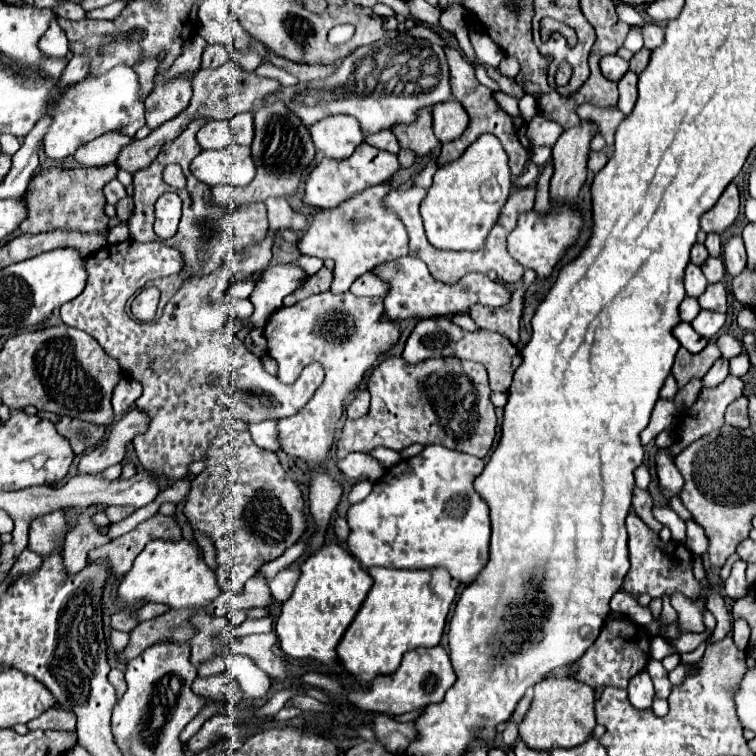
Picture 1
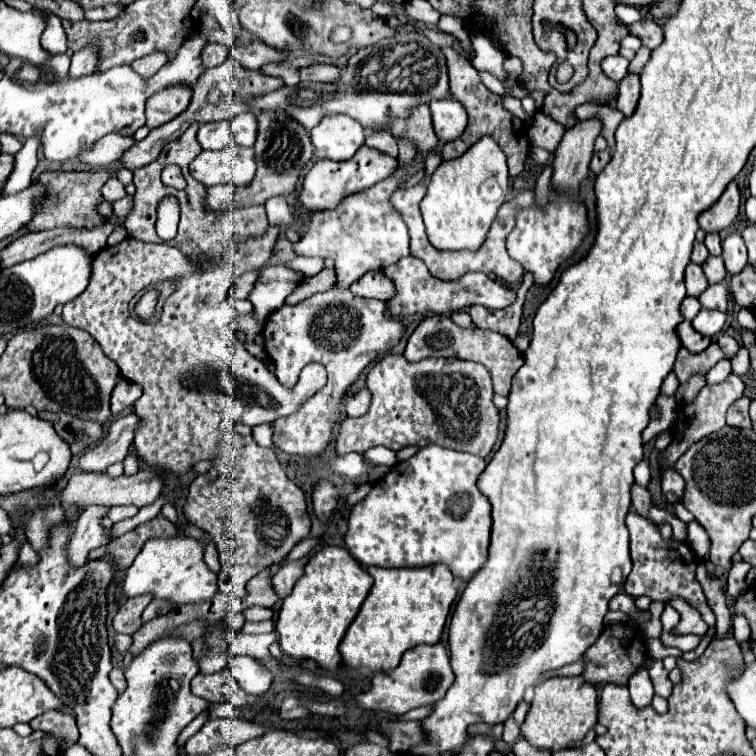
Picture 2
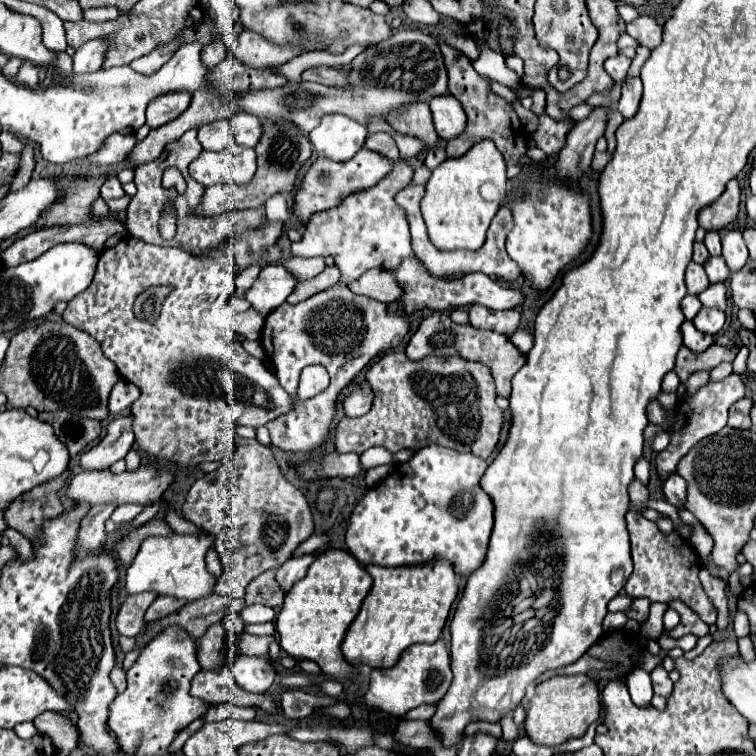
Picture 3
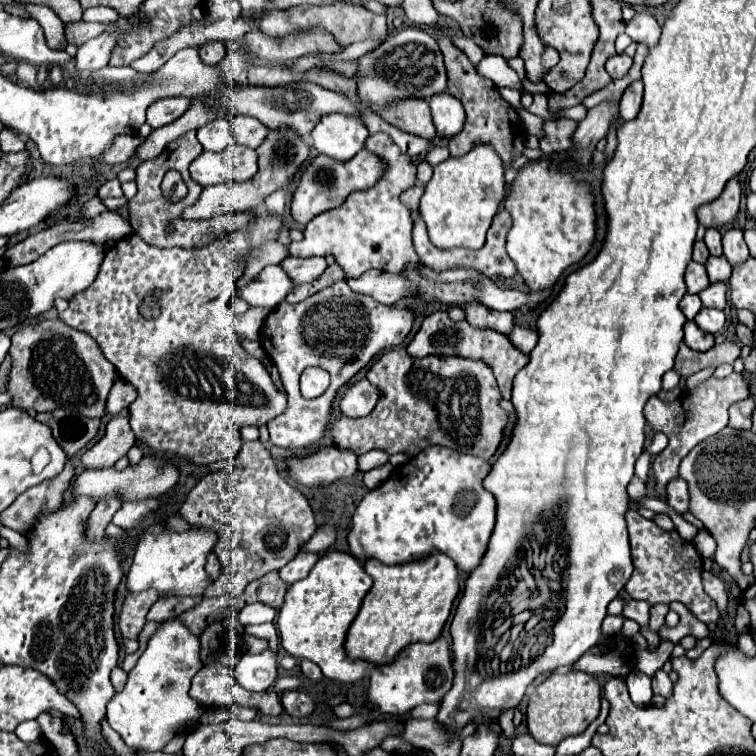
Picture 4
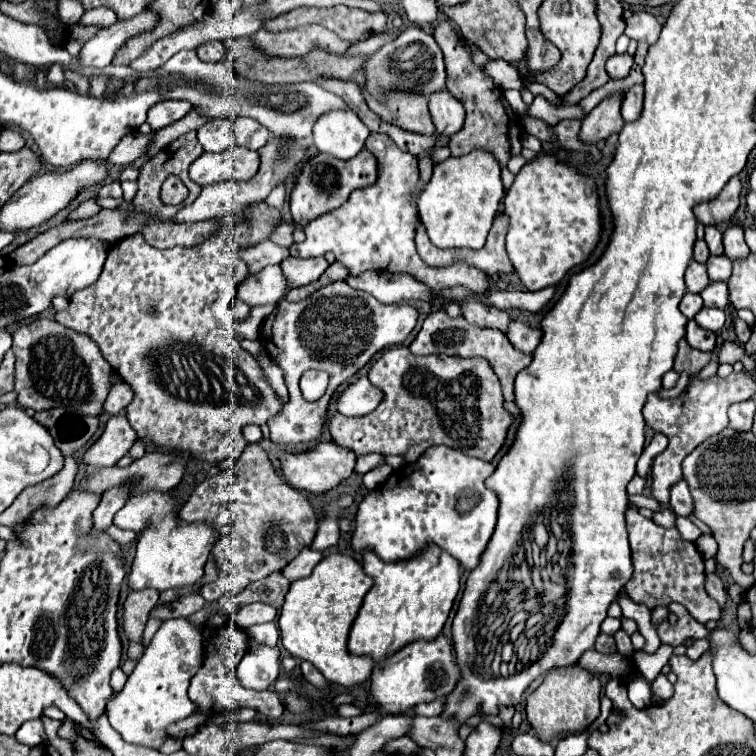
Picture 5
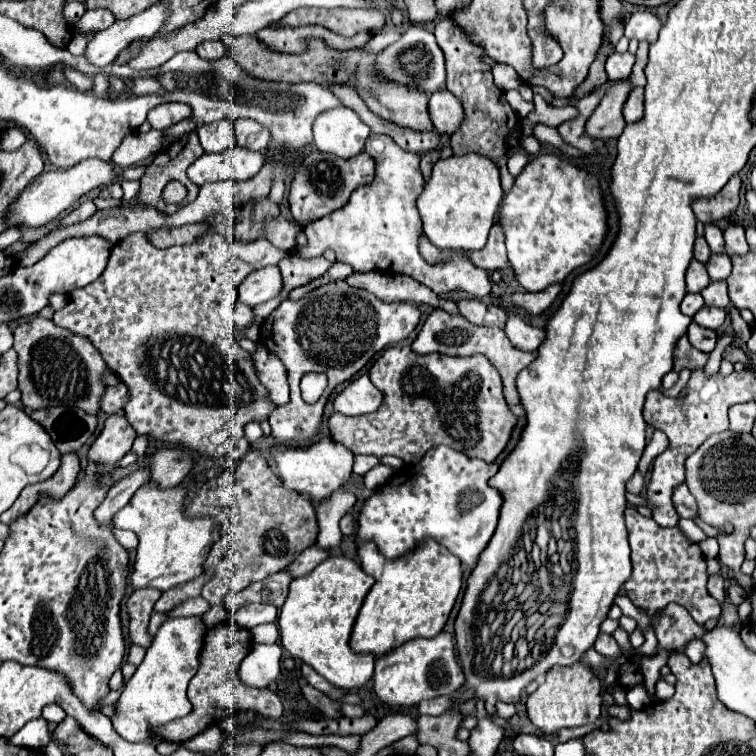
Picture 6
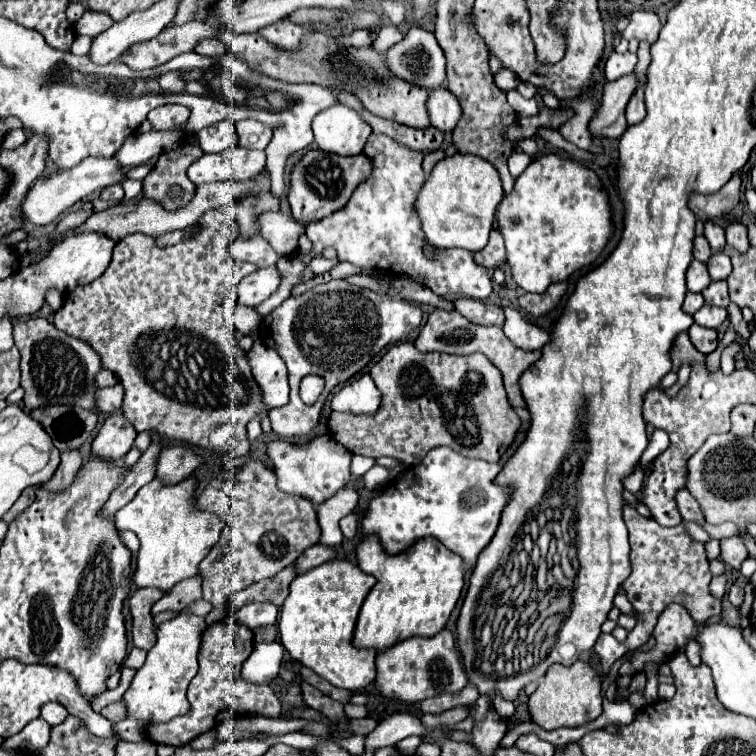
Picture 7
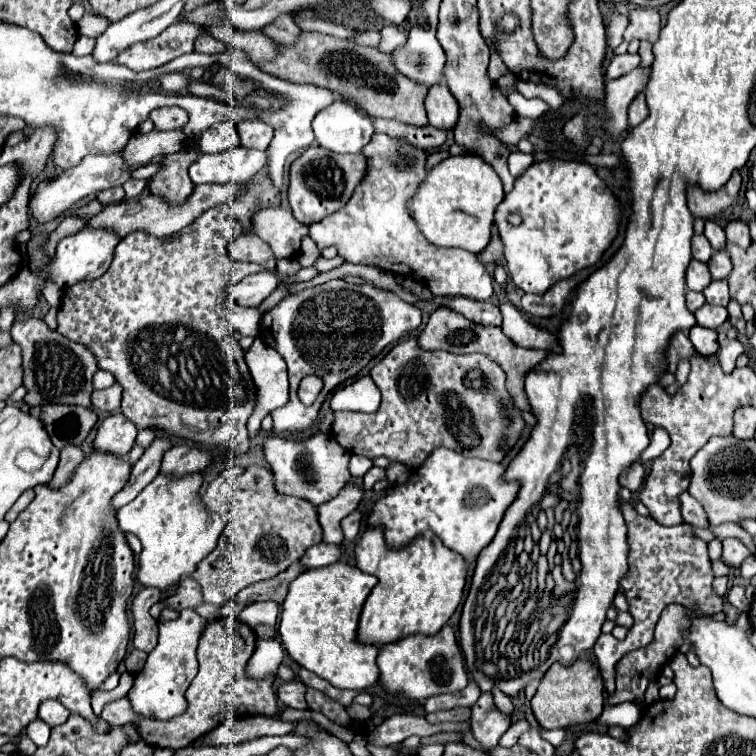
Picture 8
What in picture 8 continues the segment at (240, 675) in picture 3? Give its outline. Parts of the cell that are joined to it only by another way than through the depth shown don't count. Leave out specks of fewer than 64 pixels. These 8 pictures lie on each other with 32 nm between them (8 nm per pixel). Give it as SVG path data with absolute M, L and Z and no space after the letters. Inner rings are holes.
M276 638L258 640L254 654L246 664L246 676L252 680L262 680L270 674L276 674L278 666L282 664L282 658L284 658L284 648Z

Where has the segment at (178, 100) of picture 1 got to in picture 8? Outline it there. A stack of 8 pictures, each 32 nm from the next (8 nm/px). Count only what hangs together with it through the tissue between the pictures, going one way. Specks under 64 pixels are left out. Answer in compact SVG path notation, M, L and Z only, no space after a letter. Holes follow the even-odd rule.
M164 106L158 110L150 112L150 120L154 122L156 130L174 130L174 128L184 128L184 124L188 122L188 112L184 112L184 108L172 108L172 106Z

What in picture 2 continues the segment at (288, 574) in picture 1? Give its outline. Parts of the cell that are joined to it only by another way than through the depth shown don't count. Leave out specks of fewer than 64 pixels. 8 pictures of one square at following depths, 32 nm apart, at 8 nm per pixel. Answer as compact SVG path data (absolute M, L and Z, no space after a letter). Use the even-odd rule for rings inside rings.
M308 556L306 558L302 558L302 560L294 560L294 562L288 562L288 564L284 564L280 570L278 570L278 574L272 578L272 586L276 588L276 596L282 596L282 598L286 598L286 596L290 596L290 592L292 592L292 586L298 582L298 578L304 574L304 564L308 562Z

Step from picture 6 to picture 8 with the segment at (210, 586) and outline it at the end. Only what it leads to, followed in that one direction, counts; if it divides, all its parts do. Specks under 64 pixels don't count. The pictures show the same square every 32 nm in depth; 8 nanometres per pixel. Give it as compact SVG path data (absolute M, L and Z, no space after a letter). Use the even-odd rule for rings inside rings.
M250 464L244 474L232 480L208 484L202 494L202 504L226 520L216 548L192 574L202 586L204 600L218 608L232 600L242 588L276 576L322 540L316 508L308 500L276 492L272 472L260 464ZM228 526L234 526L234 532L228 530Z

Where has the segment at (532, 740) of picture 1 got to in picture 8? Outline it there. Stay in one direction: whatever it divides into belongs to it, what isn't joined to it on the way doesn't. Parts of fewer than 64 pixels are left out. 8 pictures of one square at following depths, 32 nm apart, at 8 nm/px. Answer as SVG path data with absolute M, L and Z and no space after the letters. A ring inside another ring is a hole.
M576 660L572 666L552 664L544 674L536 694L530 700L532 714L536 716L538 724L546 730L552 728L570 728L578 724L590 724L602 714L602 676L598 668L590 660Z

